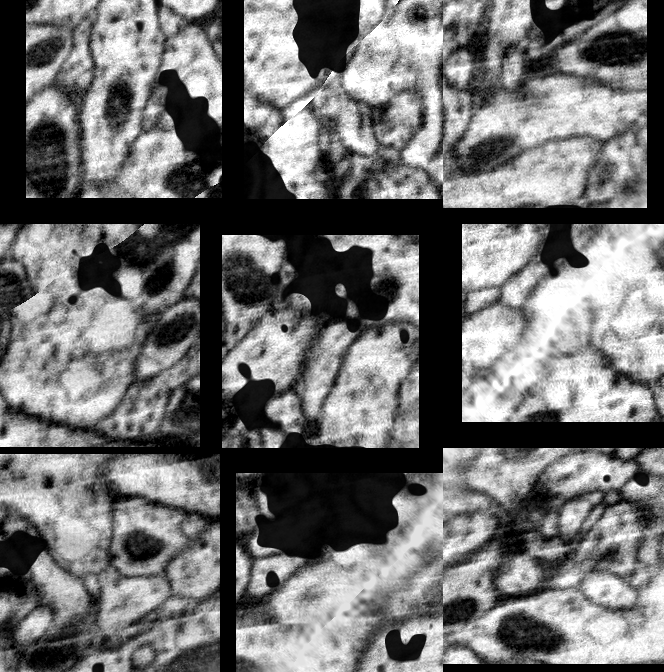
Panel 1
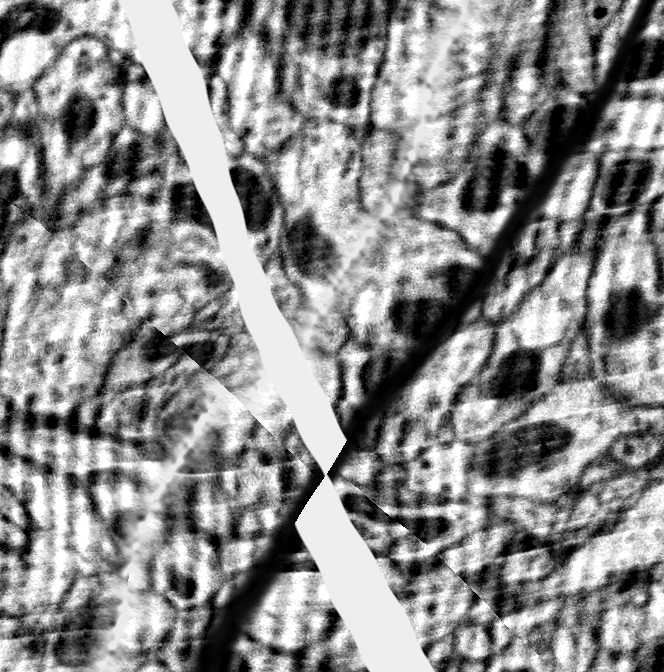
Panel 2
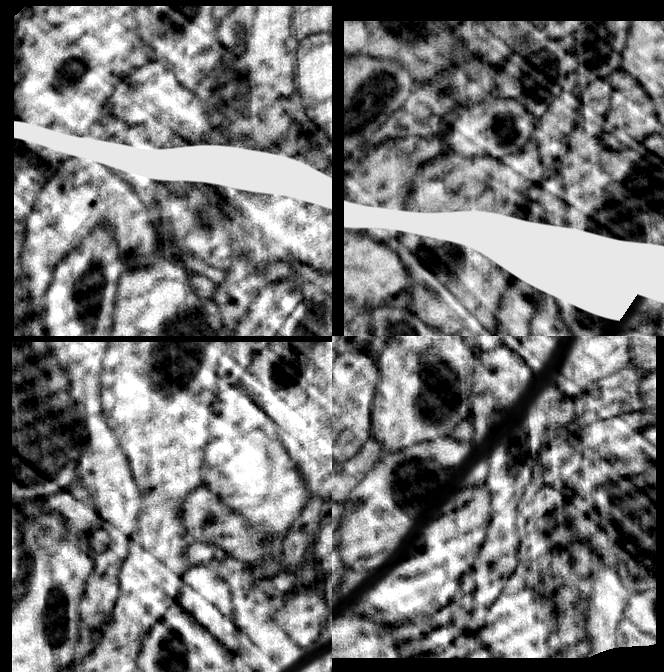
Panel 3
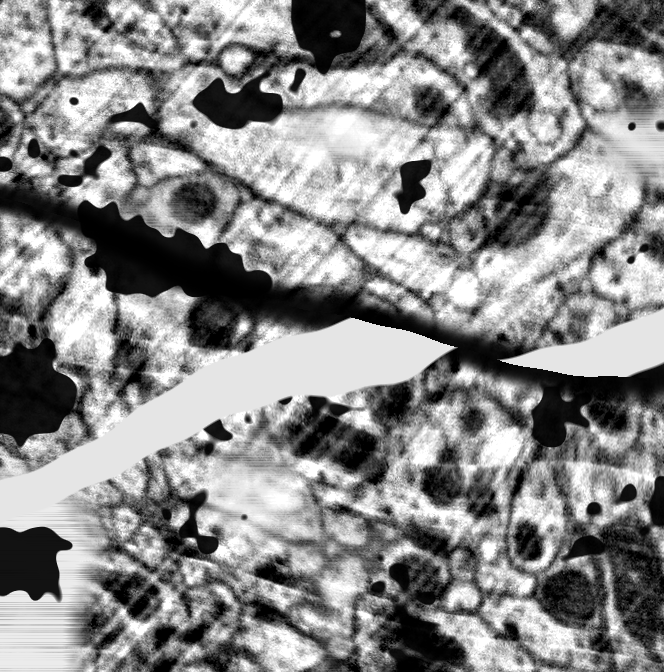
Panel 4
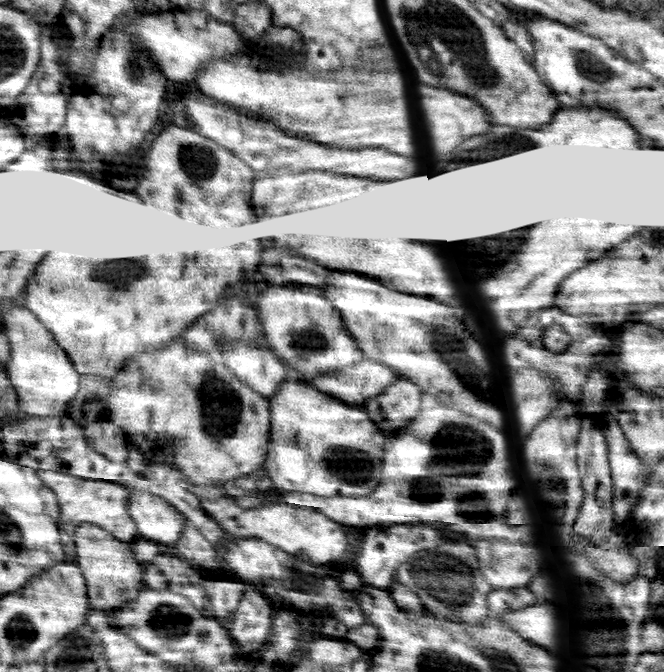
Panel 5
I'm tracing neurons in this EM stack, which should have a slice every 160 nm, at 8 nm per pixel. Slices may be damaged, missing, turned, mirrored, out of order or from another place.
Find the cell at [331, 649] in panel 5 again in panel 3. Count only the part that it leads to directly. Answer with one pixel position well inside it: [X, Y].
[598, 348]

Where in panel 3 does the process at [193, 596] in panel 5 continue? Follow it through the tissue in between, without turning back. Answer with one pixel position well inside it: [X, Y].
[558, 464]

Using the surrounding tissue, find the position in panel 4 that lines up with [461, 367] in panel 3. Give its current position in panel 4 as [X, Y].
[309, 463]

